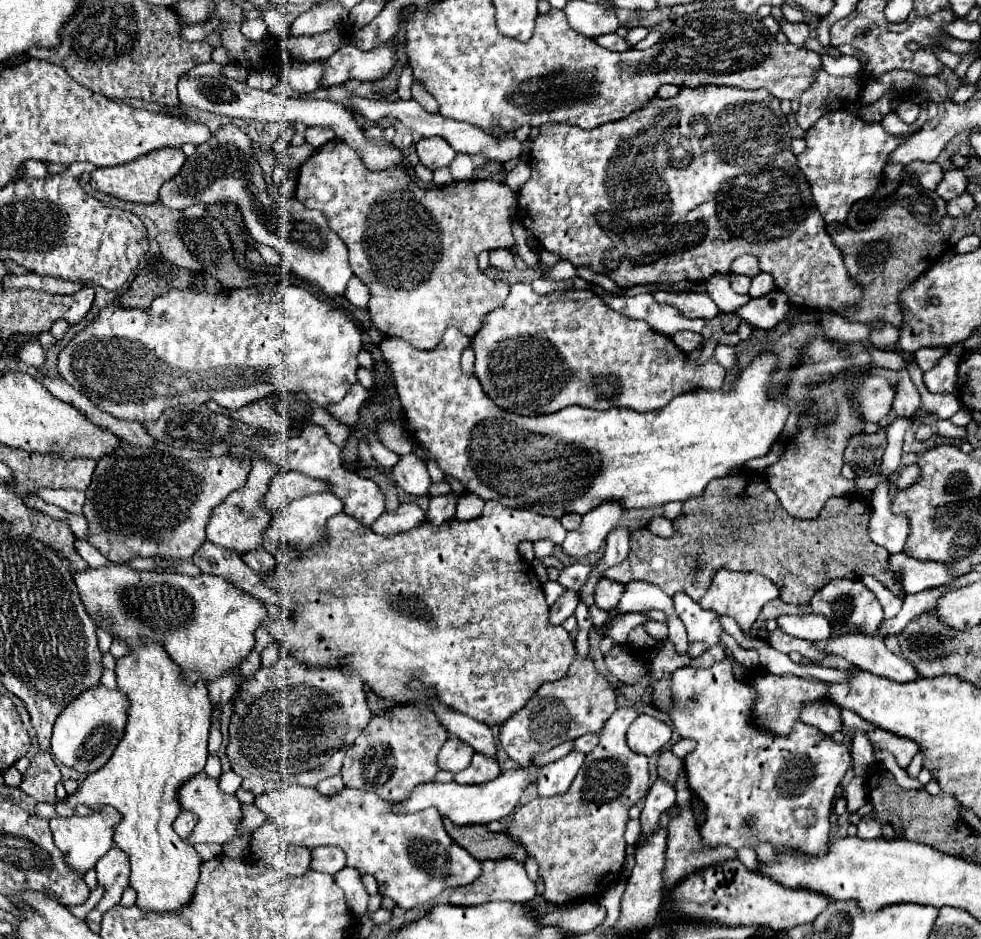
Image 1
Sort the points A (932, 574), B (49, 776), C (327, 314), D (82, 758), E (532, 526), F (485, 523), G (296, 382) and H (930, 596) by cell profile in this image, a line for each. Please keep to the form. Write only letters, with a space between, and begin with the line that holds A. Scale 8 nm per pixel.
A
B
C G
D
E F
H

